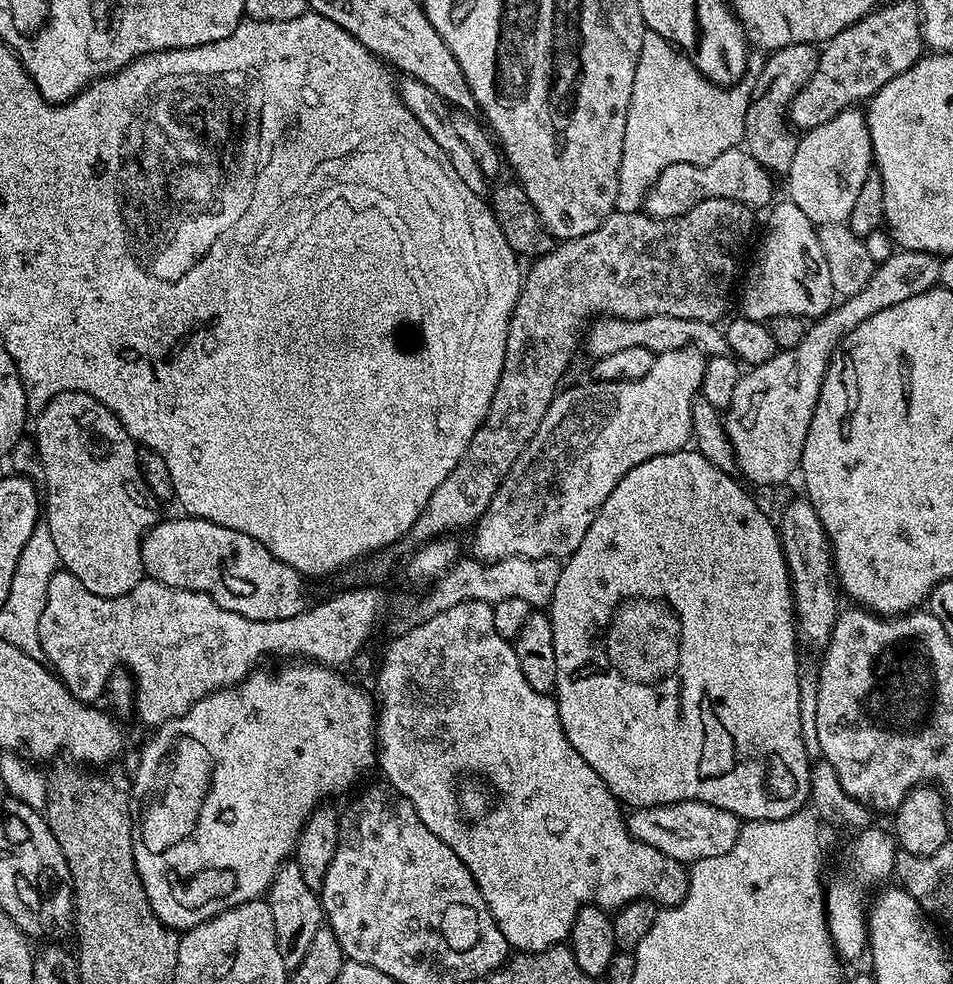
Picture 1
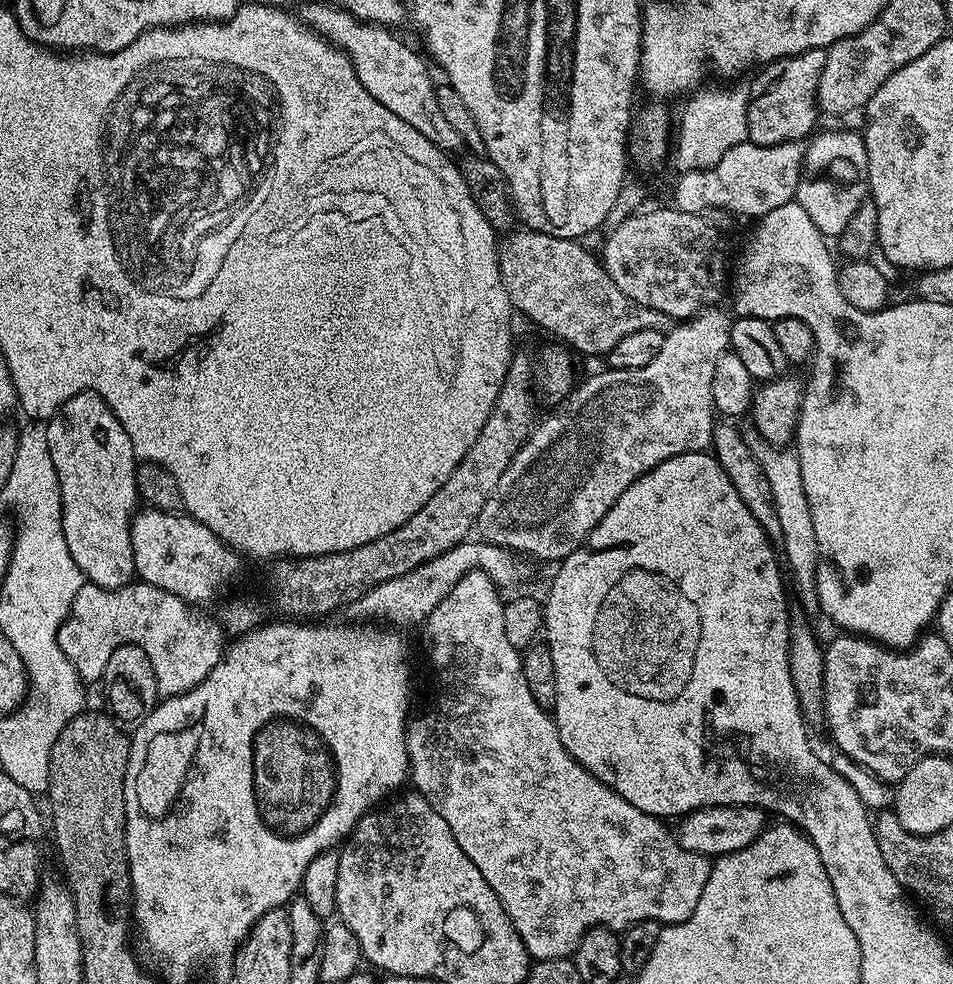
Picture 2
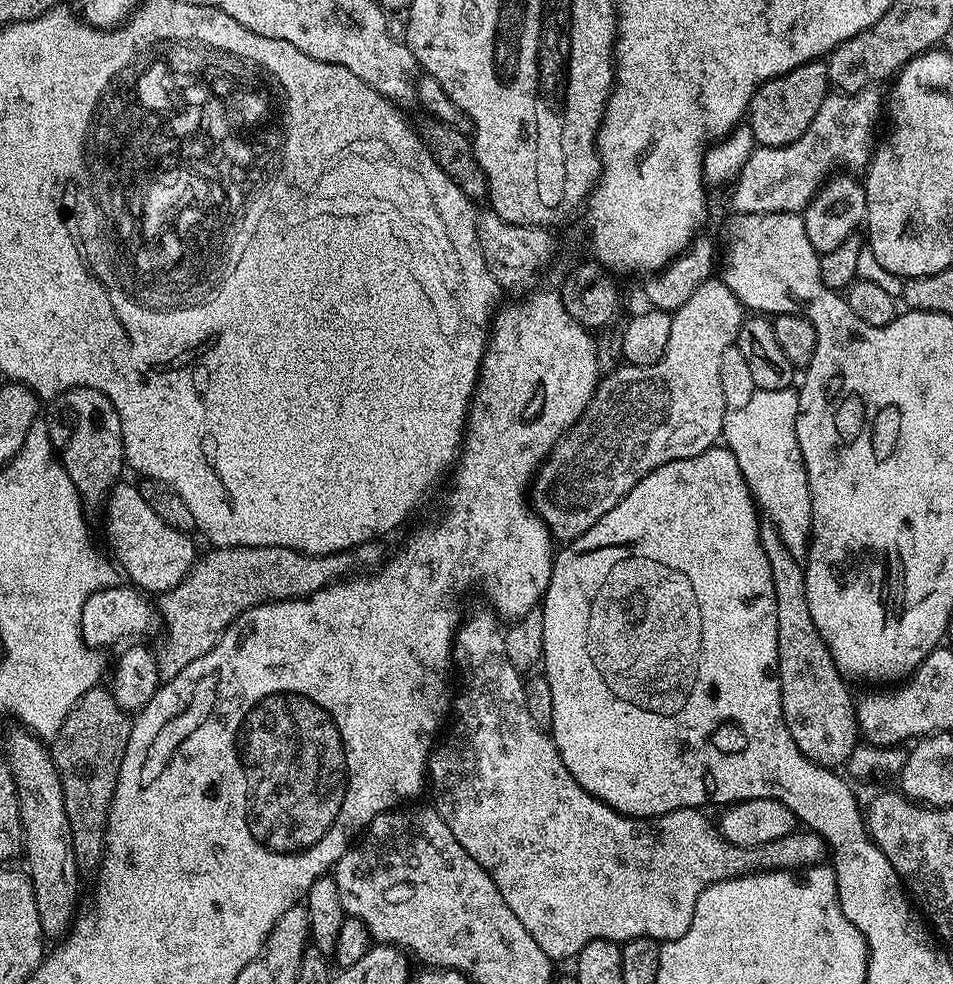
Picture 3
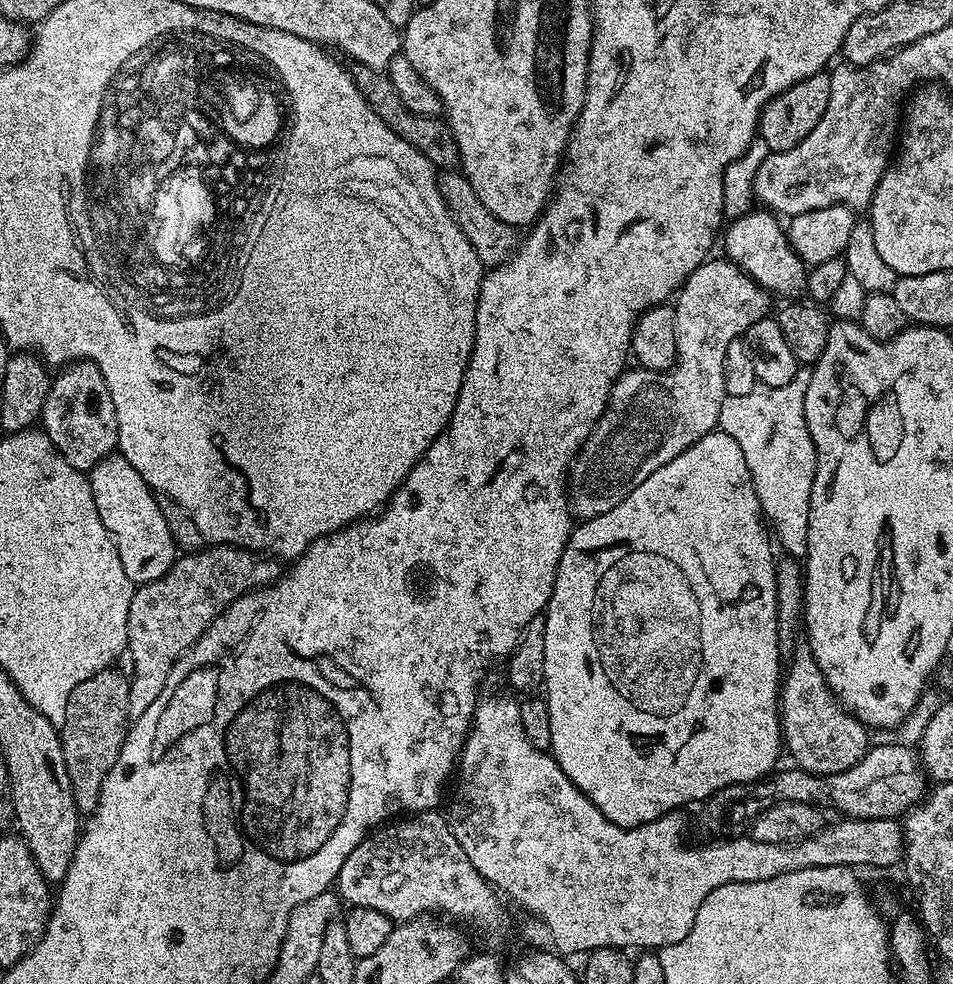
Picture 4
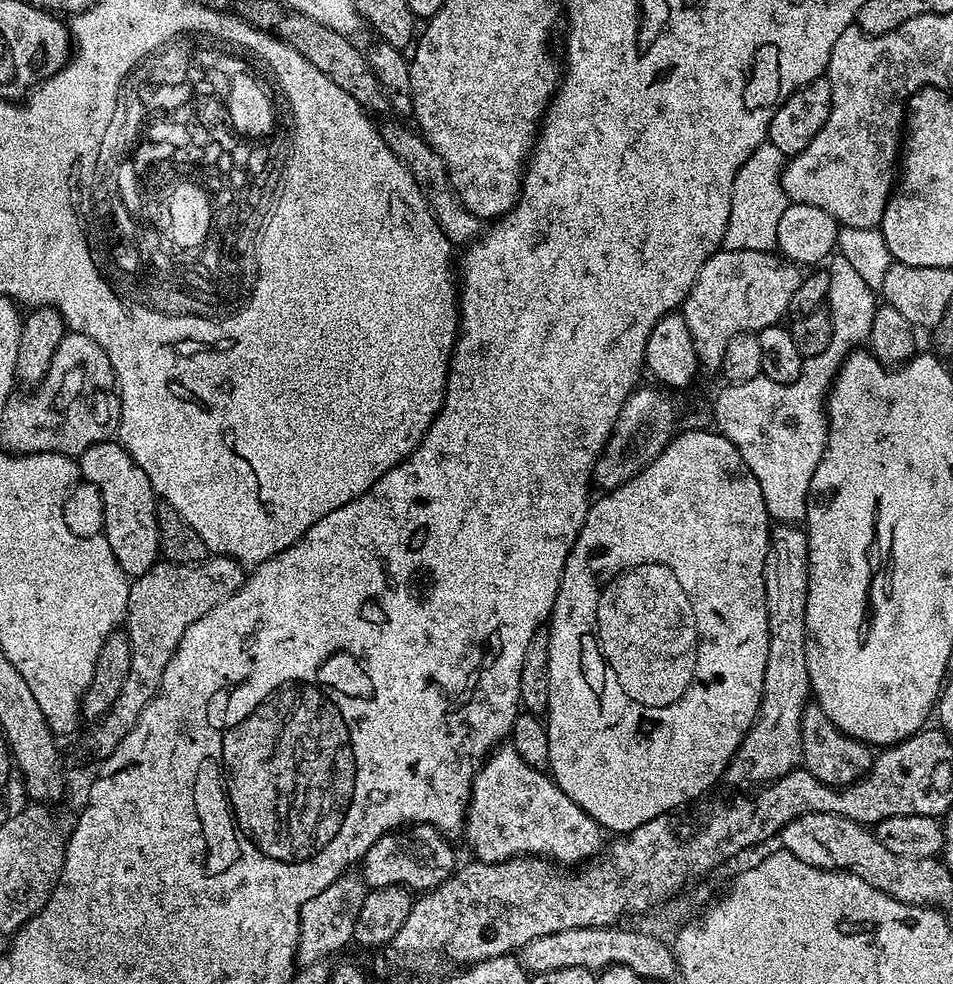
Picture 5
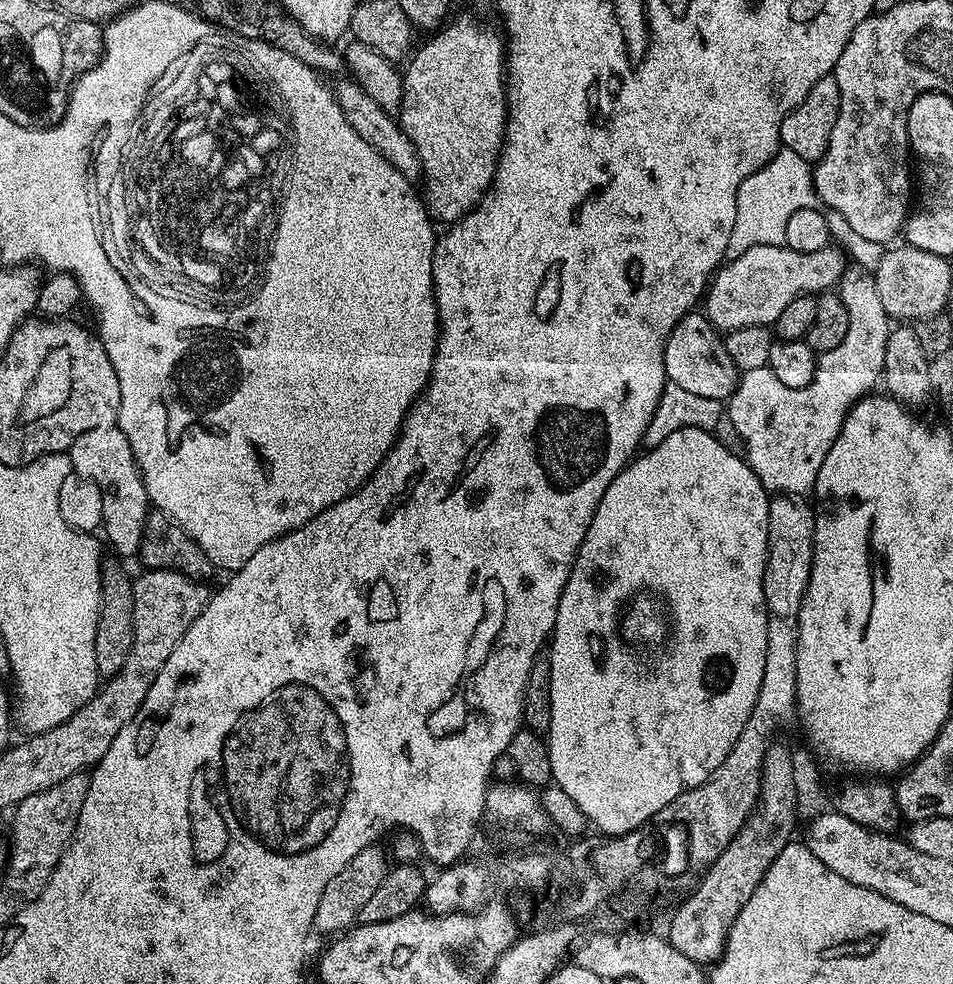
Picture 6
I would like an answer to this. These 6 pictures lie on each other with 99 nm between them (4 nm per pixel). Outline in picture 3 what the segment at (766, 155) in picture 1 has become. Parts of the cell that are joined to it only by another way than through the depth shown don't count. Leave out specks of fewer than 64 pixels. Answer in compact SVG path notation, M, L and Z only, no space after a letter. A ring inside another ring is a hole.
M823 59L811 60L781 76L767 80L752 95L748 103L746 123L754 134L757 145L761 148L777 148L786 146L802 134L814 122L814 114L822 106L822 102L830 94L828 82L828 65Z

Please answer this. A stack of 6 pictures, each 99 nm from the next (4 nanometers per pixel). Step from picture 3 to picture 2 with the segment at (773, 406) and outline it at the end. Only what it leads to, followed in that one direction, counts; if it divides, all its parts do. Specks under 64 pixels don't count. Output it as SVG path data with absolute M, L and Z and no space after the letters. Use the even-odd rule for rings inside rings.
M763 442L751 445L752 452L773 491L774 509L778 512L779 523L782 525L782 558L792 572L794 588L798 594L797 603L805 615L812 618L820 612L820 599L817 594L817 562L820 558L817 535L814 533L813 518L806 501L806 490L802 478L801 464L795 451L784 446L773 446Z

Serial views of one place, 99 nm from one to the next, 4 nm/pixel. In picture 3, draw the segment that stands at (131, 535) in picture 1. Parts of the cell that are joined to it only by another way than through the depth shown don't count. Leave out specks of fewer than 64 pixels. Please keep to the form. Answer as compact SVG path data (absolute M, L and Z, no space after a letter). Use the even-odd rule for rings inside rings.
M70 388L55 397L50 407L46 419L60 463L70 474L85 505L99 505L121 479L120 471L126 468L118 410L114 410L106 394L93 388Z

